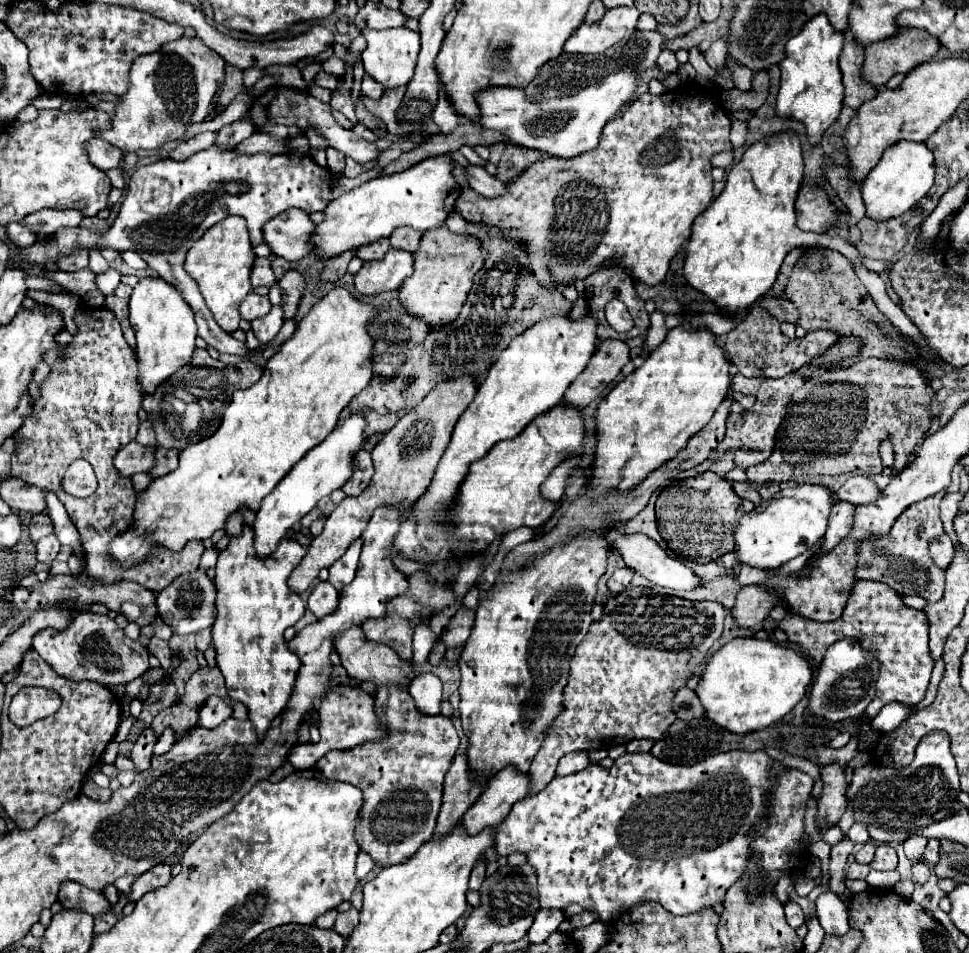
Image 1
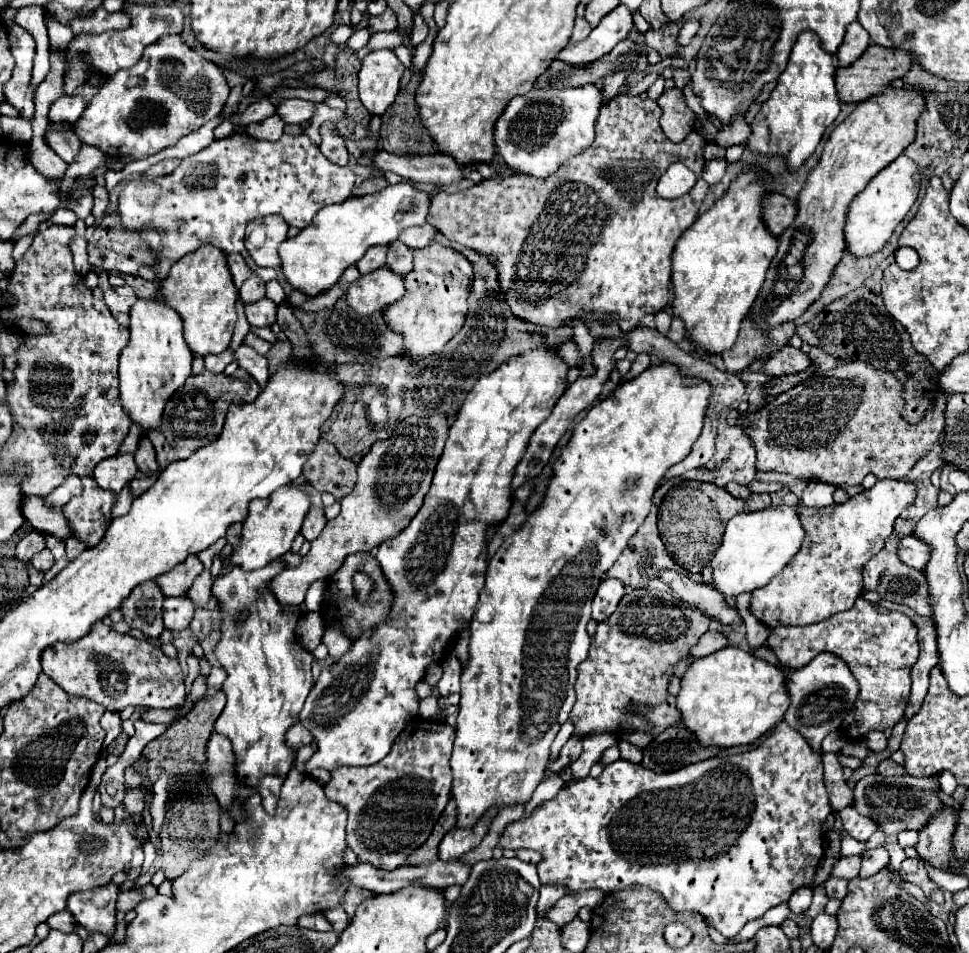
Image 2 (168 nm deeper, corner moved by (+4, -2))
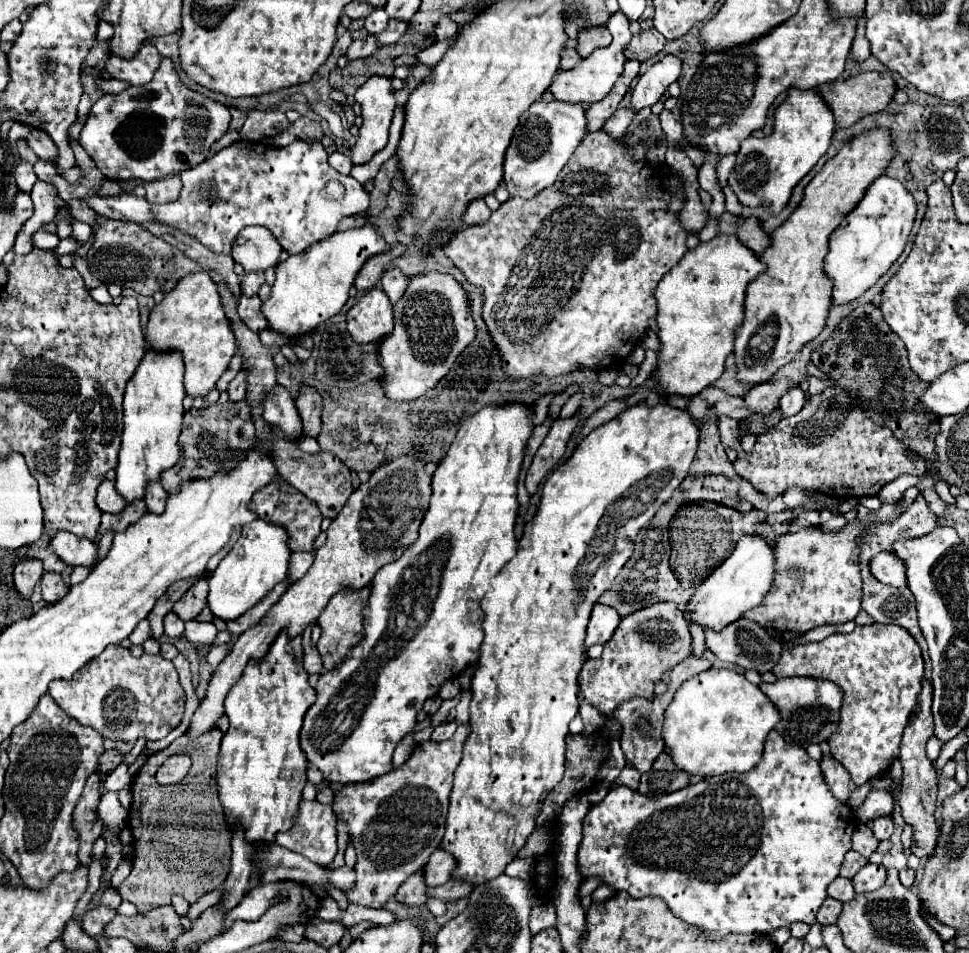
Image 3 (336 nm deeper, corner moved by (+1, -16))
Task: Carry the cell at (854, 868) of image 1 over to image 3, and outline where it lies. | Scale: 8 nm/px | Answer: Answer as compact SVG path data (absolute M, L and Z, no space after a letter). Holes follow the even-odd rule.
M826 898L824 904L818 910L818 922L824 924L824 926L826 924L836 924L836 920L842 912L842 906L844 906L844 902L838 902L836 898Z

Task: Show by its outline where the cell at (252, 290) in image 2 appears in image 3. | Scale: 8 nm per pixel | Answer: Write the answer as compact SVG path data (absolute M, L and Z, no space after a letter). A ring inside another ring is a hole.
M246 274L242 278L242 294L250 296L250 298L256 296L260 286L262 286L262 282L264 282L264 274Z

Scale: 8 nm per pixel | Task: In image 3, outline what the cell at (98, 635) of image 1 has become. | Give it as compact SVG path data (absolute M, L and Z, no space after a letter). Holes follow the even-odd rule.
M110 644L102 656L80 668L72 680L52 680L48 694L68 716L112 740L138 740L142 736L160 740L182 722L186 704L184 688L170 660L148 654L134 658L120 644Z

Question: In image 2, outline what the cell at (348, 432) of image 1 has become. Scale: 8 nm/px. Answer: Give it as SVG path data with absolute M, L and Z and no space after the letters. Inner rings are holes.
M287 484L279 490L275 490L275 494L271 494L271 498L259 498L259 500L251 502L249 516L243 522L239 546L233 548L227 556L221 556L221 566L223 566L221 574L227 574L233 566L241 566L243 570L257 570L257 568L271 564L273 560L279 560L285 552L291 550L291 542L299 534L301 522L309 510L309 506L311 506L309 494L305 494L303 488L295 486L295 484Z

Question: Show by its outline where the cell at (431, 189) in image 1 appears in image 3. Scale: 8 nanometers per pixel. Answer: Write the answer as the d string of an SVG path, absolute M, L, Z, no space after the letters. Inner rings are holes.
M366 222L360 228L350 228L344 232L334 232L332 236L312 244L300 254L276 266L276 282L272 286L270 300L262 304L262 314L266 316L272 330L290 336L290 340L314 330L320 322L332 318L342 310L350 296L350 288L368 258L386 252L388 244L378 234L378 228Z

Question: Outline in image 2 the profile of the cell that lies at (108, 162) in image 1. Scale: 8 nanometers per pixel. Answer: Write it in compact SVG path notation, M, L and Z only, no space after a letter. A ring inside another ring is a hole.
M47 132L45 134L45 142L49 144L49 148L61 156L67 164L73 162L75 154L79 152L81 148L81 142L79 138L73 134L73 132Z

